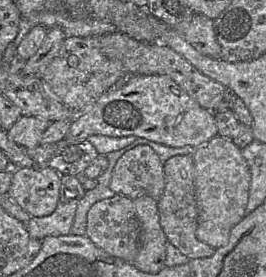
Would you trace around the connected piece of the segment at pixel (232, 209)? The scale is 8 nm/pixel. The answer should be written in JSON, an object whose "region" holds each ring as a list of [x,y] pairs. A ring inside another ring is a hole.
{"region":[[[219,135],[196,148],[192,154],[193,182],[198,211],[196,237],[214,249],[225,245],[231,229],[246,215],[249,198],[250,171],[232,139]]]}

